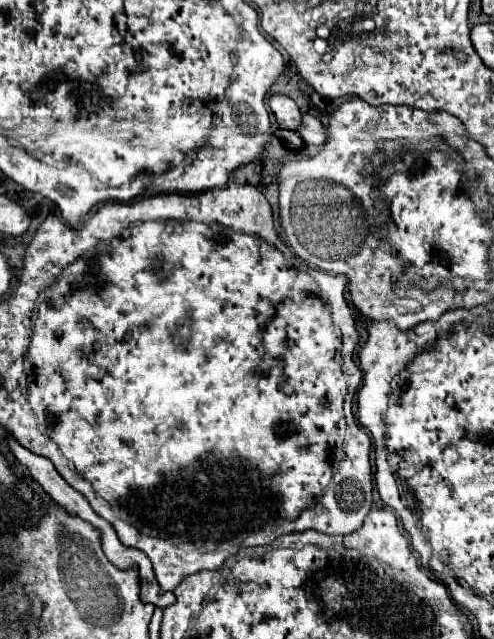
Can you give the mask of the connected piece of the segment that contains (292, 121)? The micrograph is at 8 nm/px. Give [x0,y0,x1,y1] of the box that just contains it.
[269,96,301,130]

